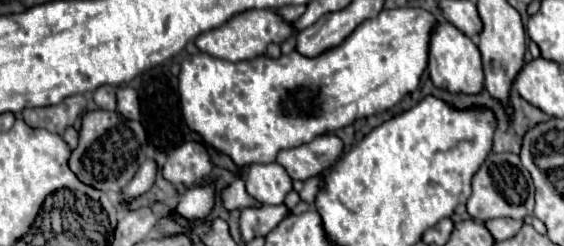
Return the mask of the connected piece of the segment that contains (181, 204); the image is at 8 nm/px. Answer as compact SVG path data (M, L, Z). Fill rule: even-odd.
M199 186L195 190L187 190L179 202L177 202L177 212L181 216L185 216L187 220L195 222L195 220L203 220L209 216L213 206L213 190Z

